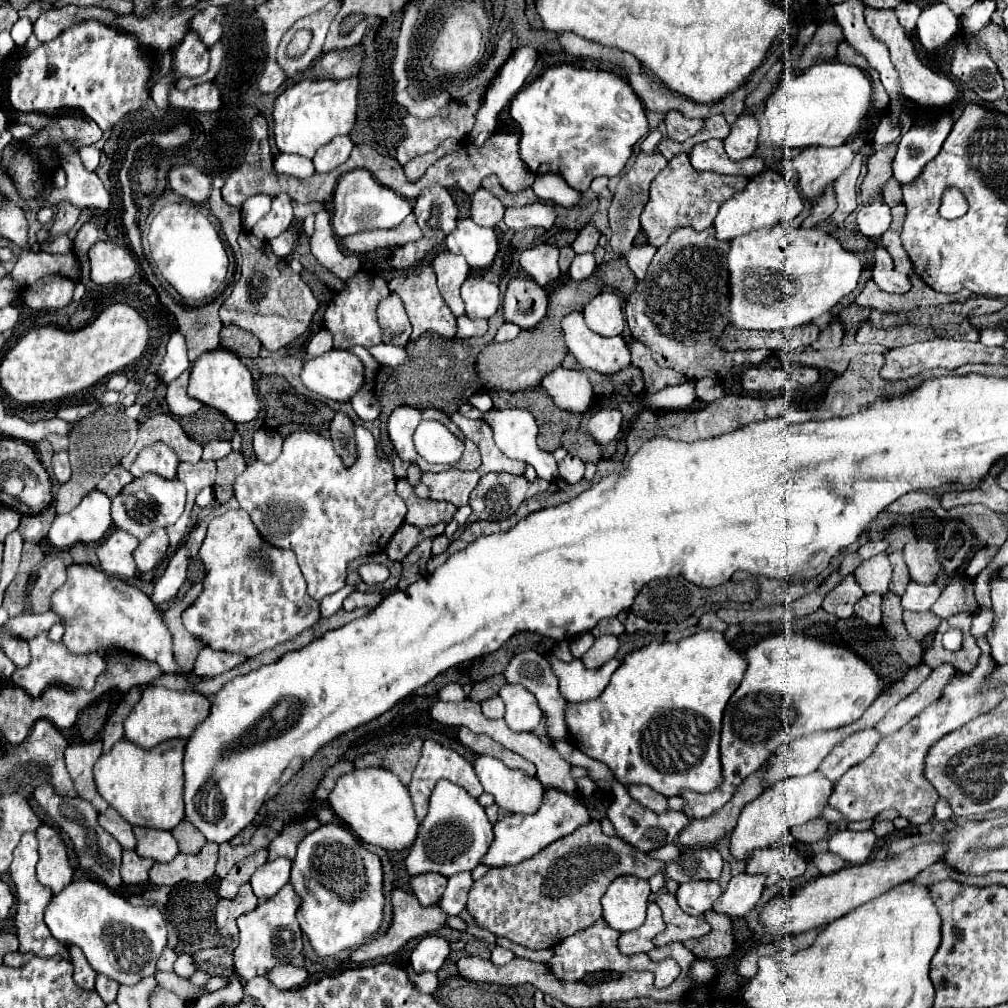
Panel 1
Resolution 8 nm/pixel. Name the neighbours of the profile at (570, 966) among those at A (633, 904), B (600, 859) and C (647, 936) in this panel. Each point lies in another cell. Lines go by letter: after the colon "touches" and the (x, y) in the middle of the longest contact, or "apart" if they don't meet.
A: touches (610, 925)
B: touches (577, 932)
C: touches (627, 954)

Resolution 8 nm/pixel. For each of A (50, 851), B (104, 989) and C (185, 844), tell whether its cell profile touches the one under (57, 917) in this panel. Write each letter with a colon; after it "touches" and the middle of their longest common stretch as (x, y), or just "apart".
A: touches (64, 887)
B: touches (110, 977)
C: apart

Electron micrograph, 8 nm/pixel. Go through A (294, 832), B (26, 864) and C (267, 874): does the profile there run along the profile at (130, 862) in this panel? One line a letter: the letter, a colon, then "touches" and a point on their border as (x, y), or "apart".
A: apart
B: apart
C: apart

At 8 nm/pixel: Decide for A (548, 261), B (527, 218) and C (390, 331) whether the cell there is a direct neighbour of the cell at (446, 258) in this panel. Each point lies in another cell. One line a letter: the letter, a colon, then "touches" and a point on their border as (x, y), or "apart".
A: apart
B: apart
C: apart

